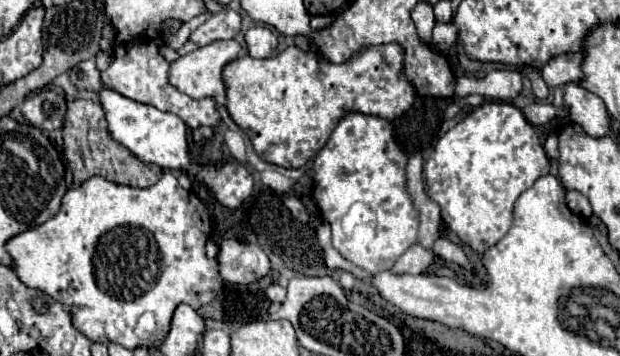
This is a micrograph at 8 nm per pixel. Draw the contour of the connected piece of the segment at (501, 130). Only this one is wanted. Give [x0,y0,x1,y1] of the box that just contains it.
[423,101,549,253]

